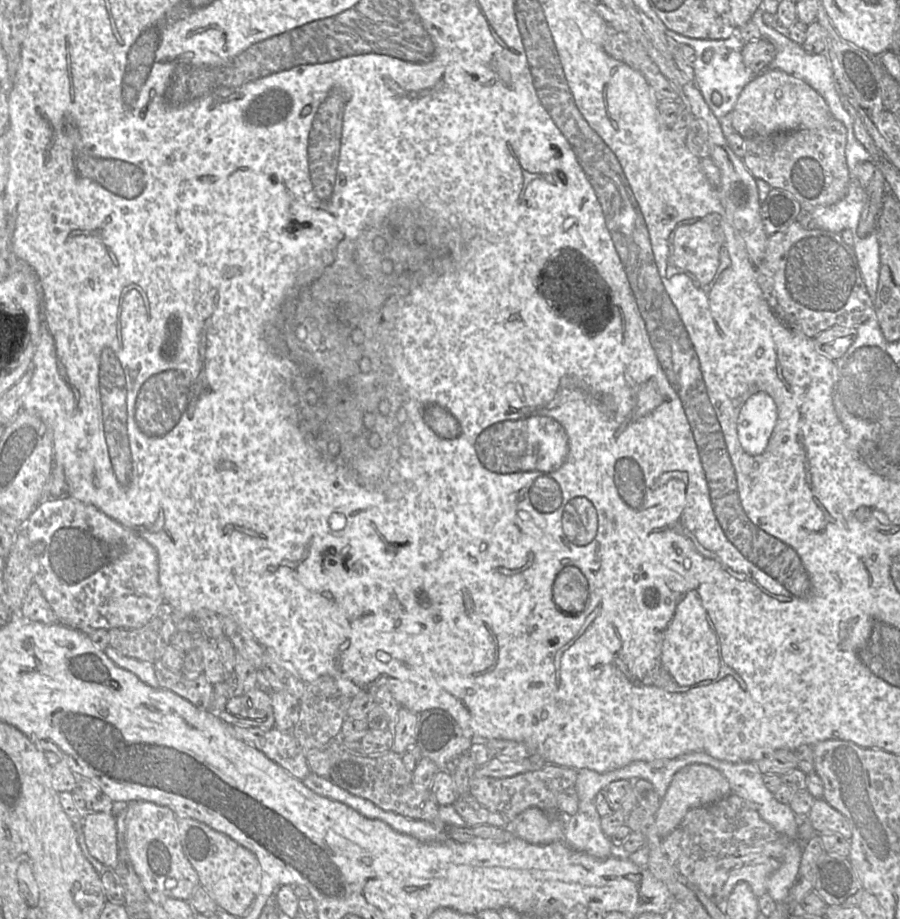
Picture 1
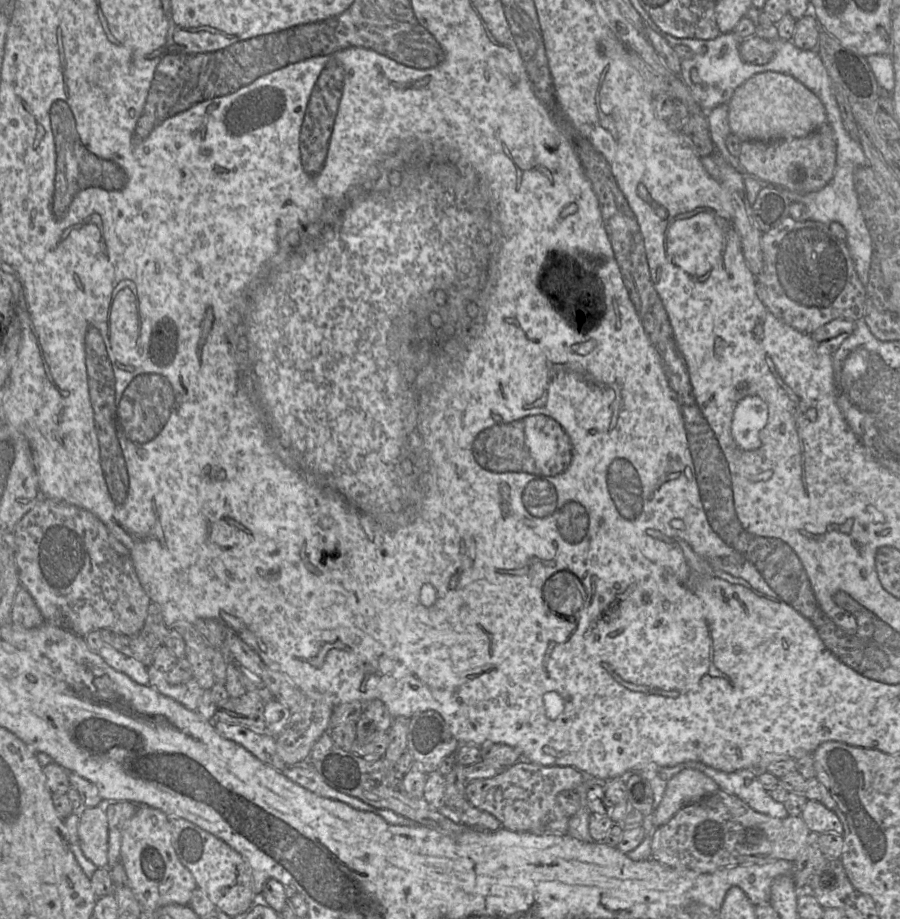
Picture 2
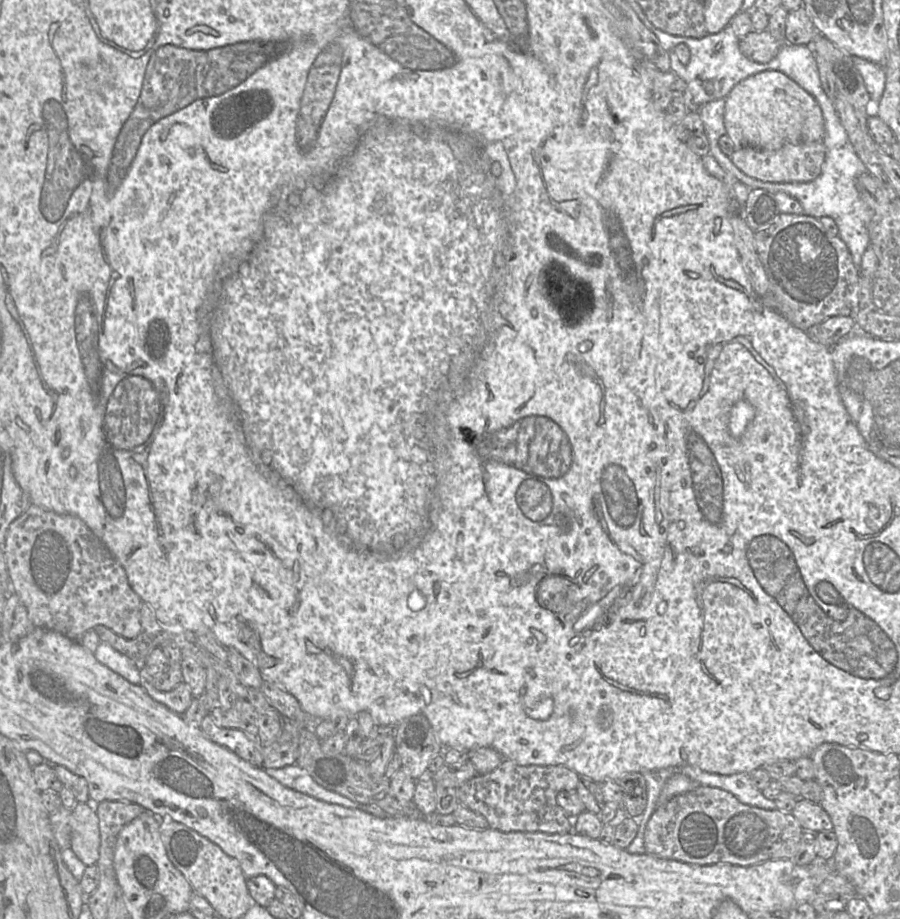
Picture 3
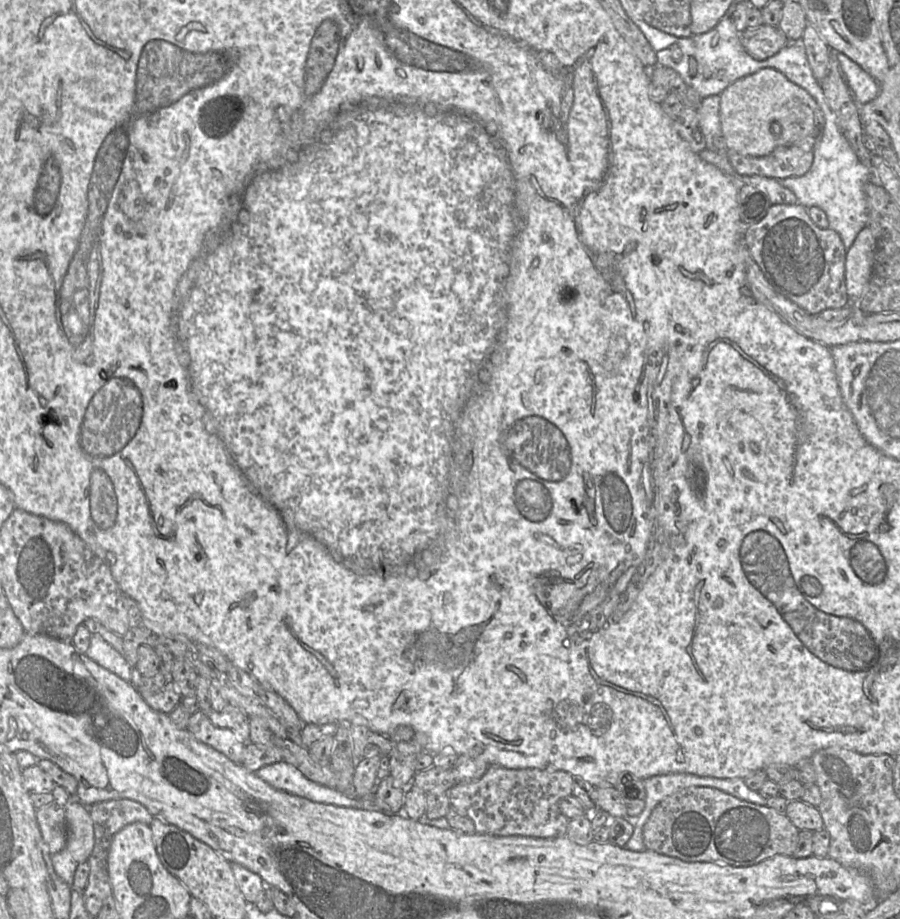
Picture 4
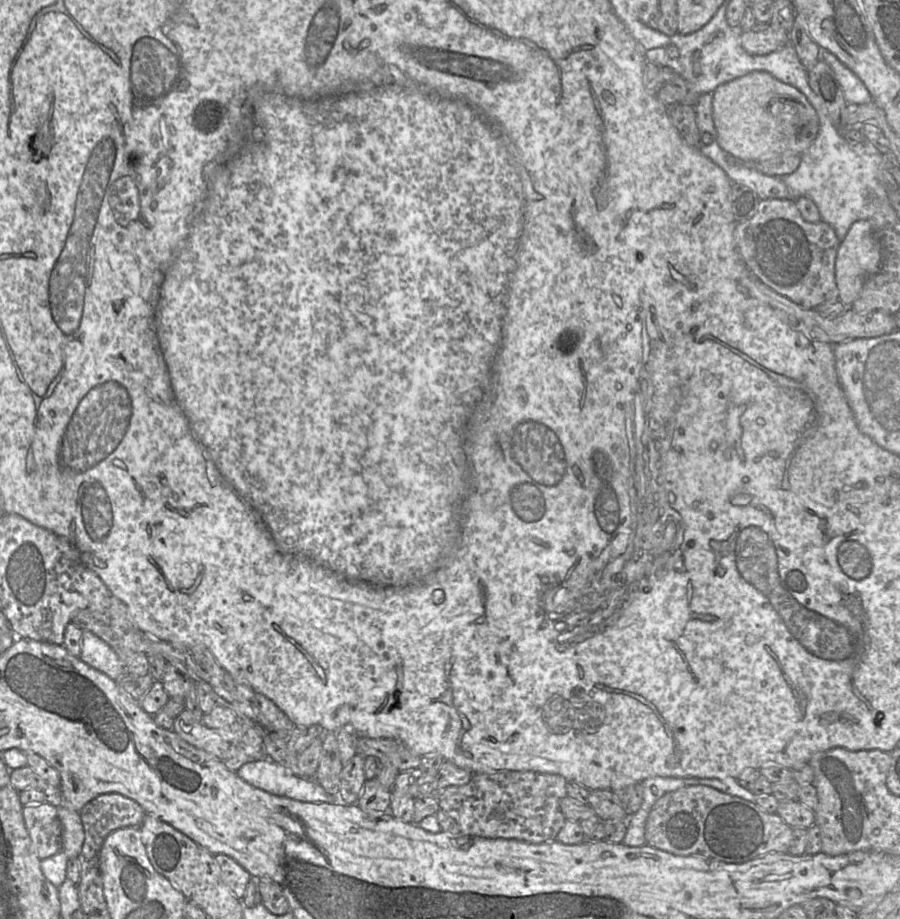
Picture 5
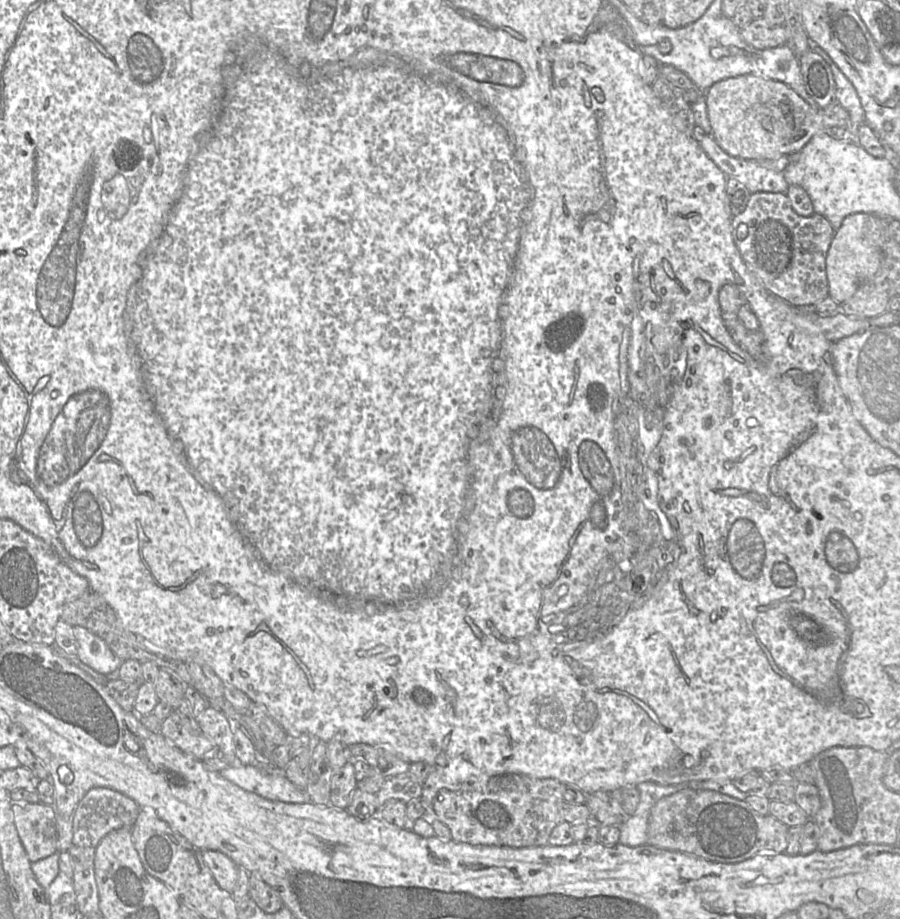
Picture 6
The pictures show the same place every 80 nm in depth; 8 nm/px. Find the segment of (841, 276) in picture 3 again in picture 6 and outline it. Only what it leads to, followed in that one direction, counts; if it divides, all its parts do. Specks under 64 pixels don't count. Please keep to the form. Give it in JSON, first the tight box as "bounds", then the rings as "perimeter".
{"bounds":[731,192,835,306],"perimeter":[[[755,192],[751,194],[746,209],[741,214],[732,218],[731,232],[733,241],[737,246],[741,257],[747,265],[749,271],[770,293],[790,303],[793,306],[814,305],[829,296],[829,286],[826,273],[826,257],[833,240],[835,230],[833,229],[831,223],[824,216],[818,213],[814,213],[807,217],[799,215],[793,210],[788,196],[784,193]]]}

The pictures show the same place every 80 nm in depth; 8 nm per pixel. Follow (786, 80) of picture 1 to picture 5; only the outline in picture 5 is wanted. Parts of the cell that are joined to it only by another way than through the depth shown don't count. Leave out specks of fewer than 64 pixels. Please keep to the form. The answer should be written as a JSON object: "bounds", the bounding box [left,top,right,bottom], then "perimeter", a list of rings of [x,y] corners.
{"bounds":[712,71,820,161],"perimeter":[[[755,71],[719,85],[712,92],[715,141],[723,151],[744,161],[766,160],[783,153],[804,153],[817,138],[820,120],[808,99],[795,87],[765,71]]]}

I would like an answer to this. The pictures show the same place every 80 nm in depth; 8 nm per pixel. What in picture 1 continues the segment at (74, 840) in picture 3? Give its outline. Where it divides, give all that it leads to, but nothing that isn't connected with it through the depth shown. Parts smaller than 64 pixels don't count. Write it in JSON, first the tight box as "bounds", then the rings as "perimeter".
{"bounds":[82,812,118,869],"perimeter":[[[85,812],[82,830],[89,853],[114,869],[118,859],[117,829],[112,812]]]}

